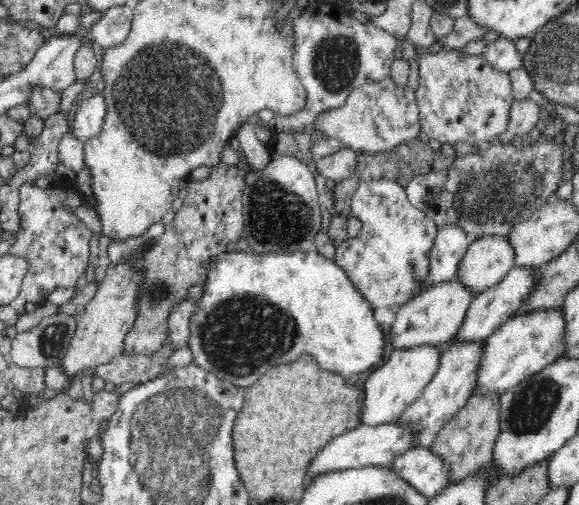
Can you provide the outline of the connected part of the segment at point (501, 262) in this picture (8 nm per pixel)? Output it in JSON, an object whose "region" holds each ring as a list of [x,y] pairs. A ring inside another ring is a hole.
{"region":[[[485,237],[472,240],[458,264],[455,281],[464,289],[481,294],[493,289],[513,269],[514,251],[507,237]]]}

